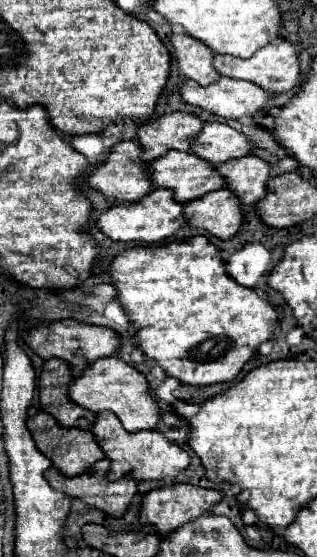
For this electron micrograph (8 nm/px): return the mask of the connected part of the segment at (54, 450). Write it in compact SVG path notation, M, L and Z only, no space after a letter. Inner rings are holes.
M43 411L37 413L35 417L27 419L27 429L31 431L35 445L39 447L39 451L53 463L53 467L57 467L61 471L61 475L65 477L75 477L81 475L85 471L89 471L89 467L103 459L103 451L101 447L95 443L93 433L91 431L83 431L83 429L63 429L57 425L57 421L51 415L45 415Z

